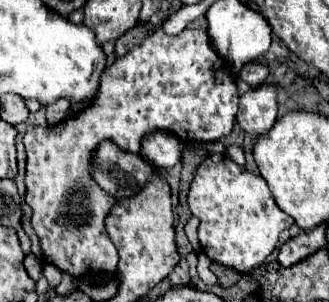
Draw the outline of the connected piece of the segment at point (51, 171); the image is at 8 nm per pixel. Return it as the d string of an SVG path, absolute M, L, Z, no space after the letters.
M158 28L156 32L148 34L140 44L136 44L128 54L120 56L114 60L114 64L110 64L104 74L102 74L102 82L100 82L100 90L92 102L92 106L84 108L82 112L78 112L76 116L68 116L62 122L58 122L56 126L30 126L22 138L24 146L26 146L26 156L28 156L28 164L26 164L26 204L32 208L32 228L36 230L36 236L40 238L40 246L42 246L42 258L46 264L52 264L56 266L58 270L62 272L68 272L72 274L74 278L86 278L86 276L114 276L116 274L116 264L118 264L118 252L116 252L116 246L112 244L112 240L108 240L108 232L104 232L104 220L108 216L108 212L112 210L112 204L116 204L116 198L114 196L108 196L108 192L104 192L94 180L92 180L92 156L96 154L96 148L102 140L112 140L116 146L120 146L122 152L132 152L132 154L138 154L140 152L140 142L142 142L142 136L152 132L152 130L166 130L166 132L172 132L174 136L178 136L180 140L184 142L216 142L220 140L222 136L228 136L234 128L234 116L238 112L238 98L240 98L240 92L238 92L238 86L236 86L236 78L232 74L232 70L228 68L228 64L224 64L224 60L220 60L220 56L216 56L216 50L212 48L212 44L208 42L208 34L202 30L202 28L186 28L182 30L178 36L170 36L166 34L162 28Z

